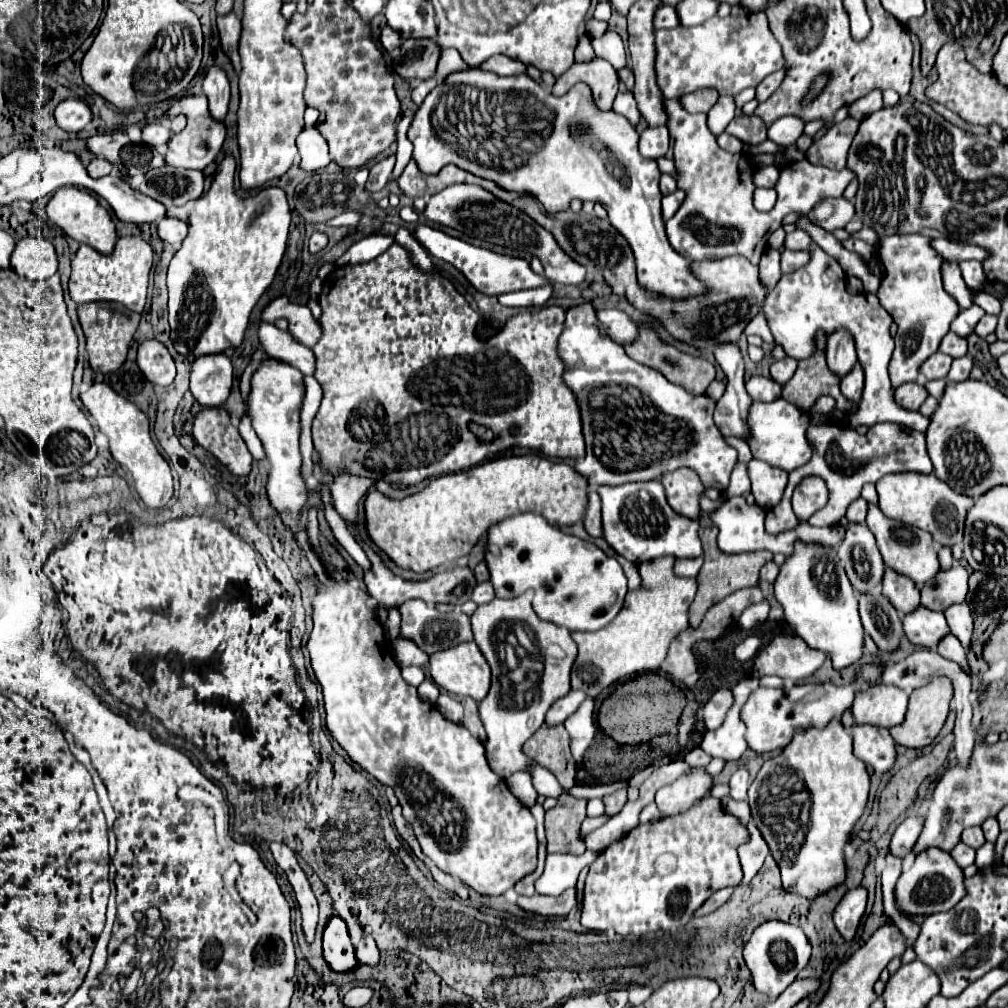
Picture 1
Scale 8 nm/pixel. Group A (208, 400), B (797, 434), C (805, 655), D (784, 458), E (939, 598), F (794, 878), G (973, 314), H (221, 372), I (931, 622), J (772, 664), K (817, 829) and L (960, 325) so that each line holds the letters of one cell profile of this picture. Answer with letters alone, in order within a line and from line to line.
A H
B D
C J
E
F K
G L
I

